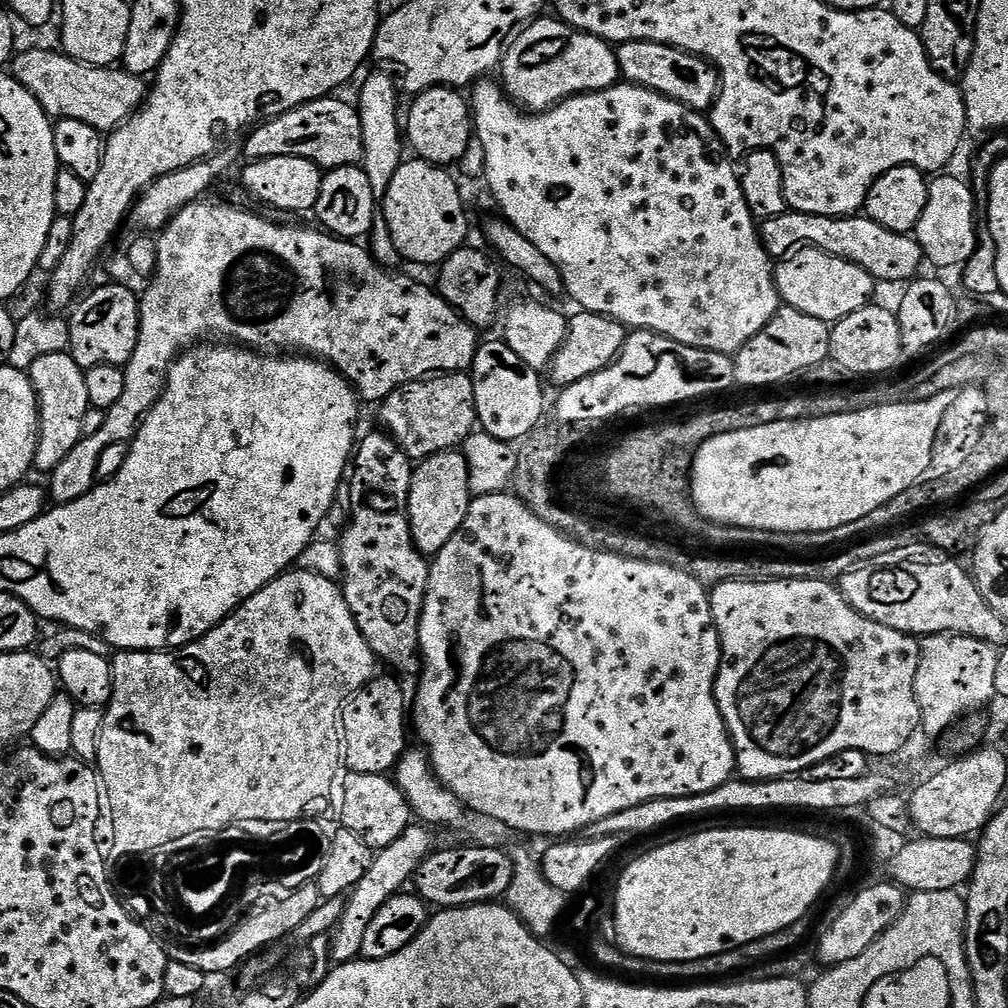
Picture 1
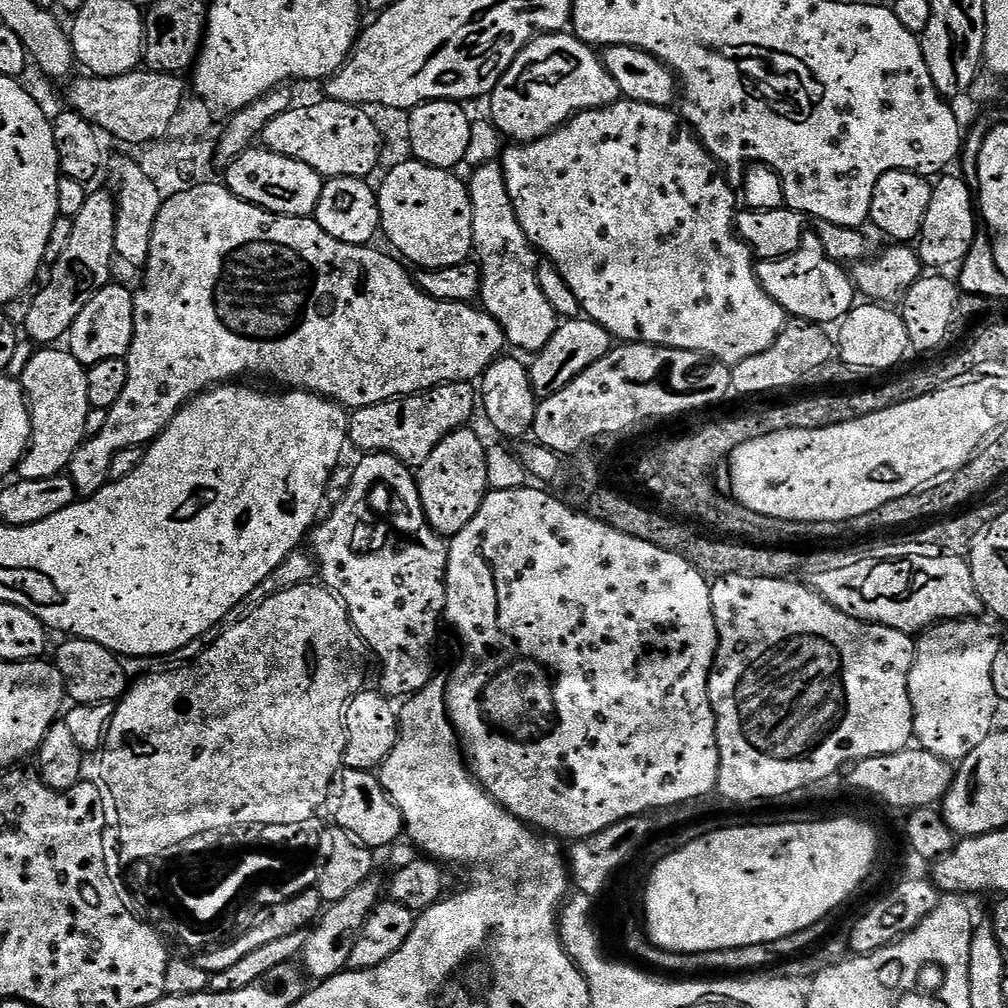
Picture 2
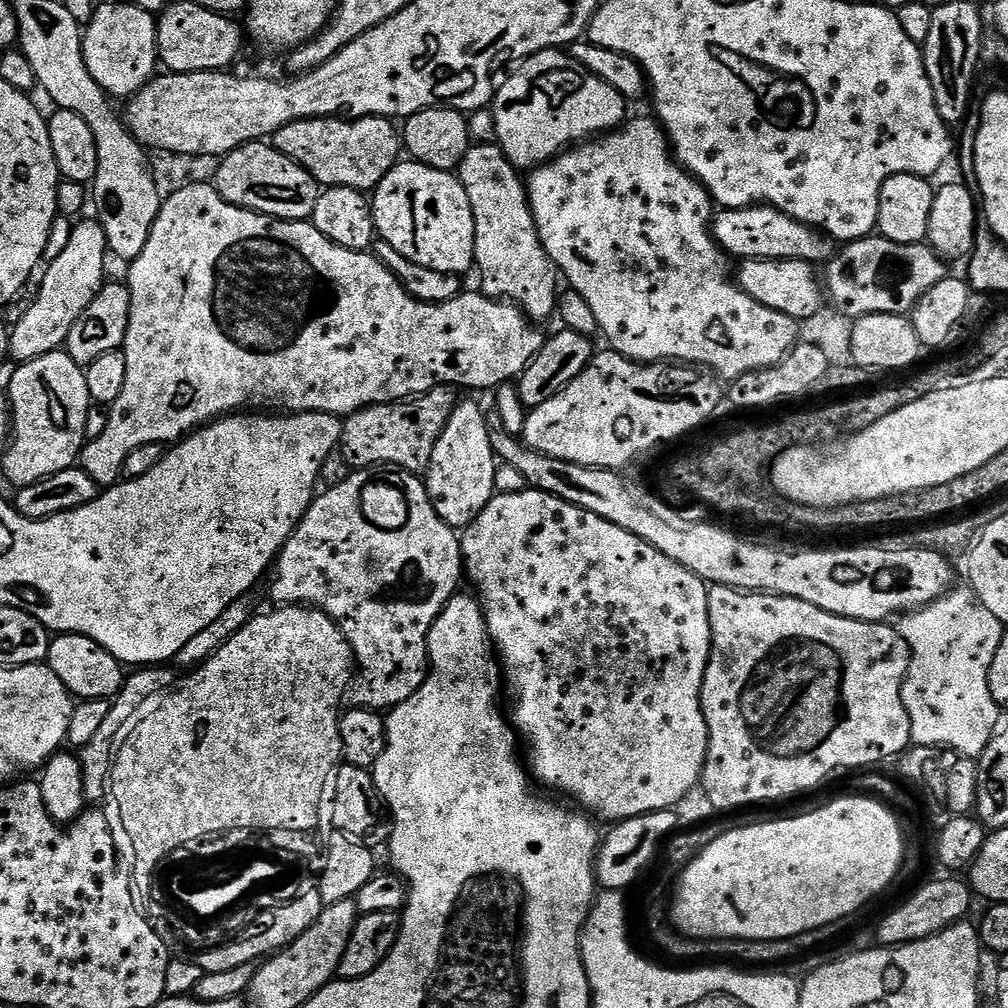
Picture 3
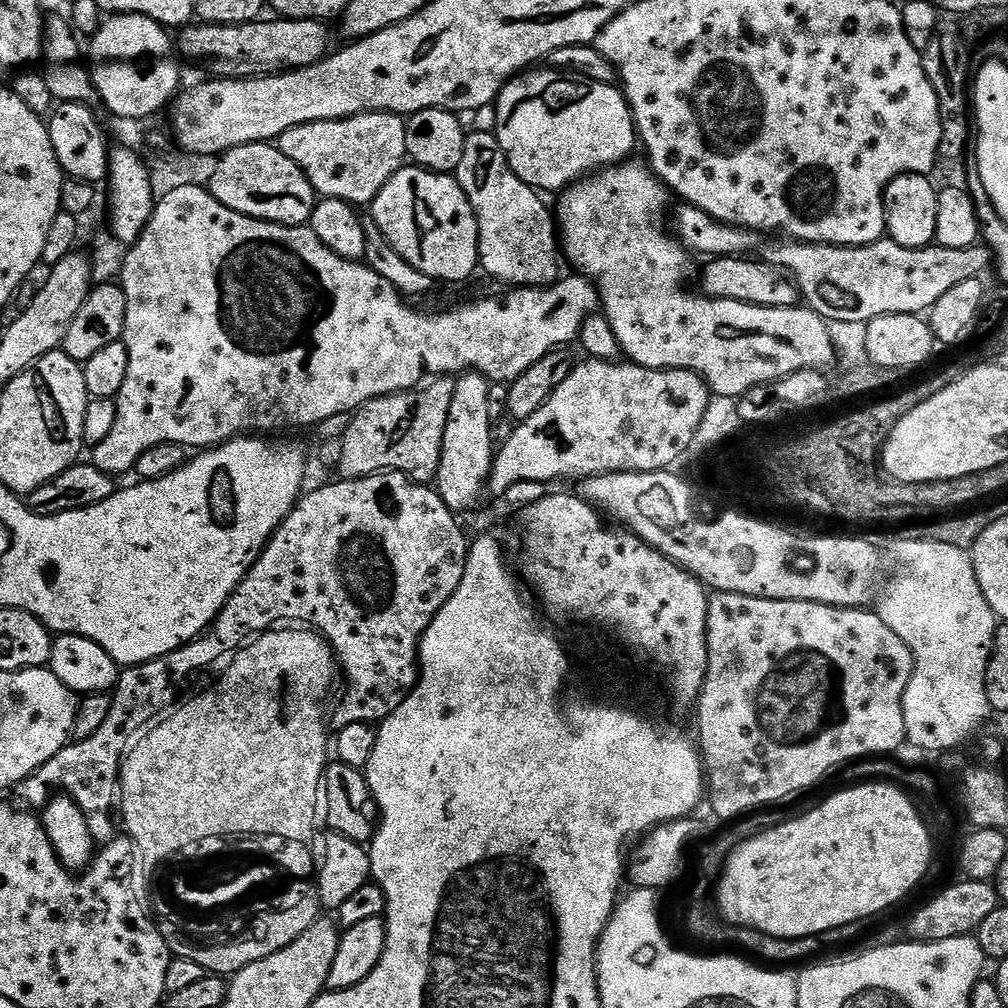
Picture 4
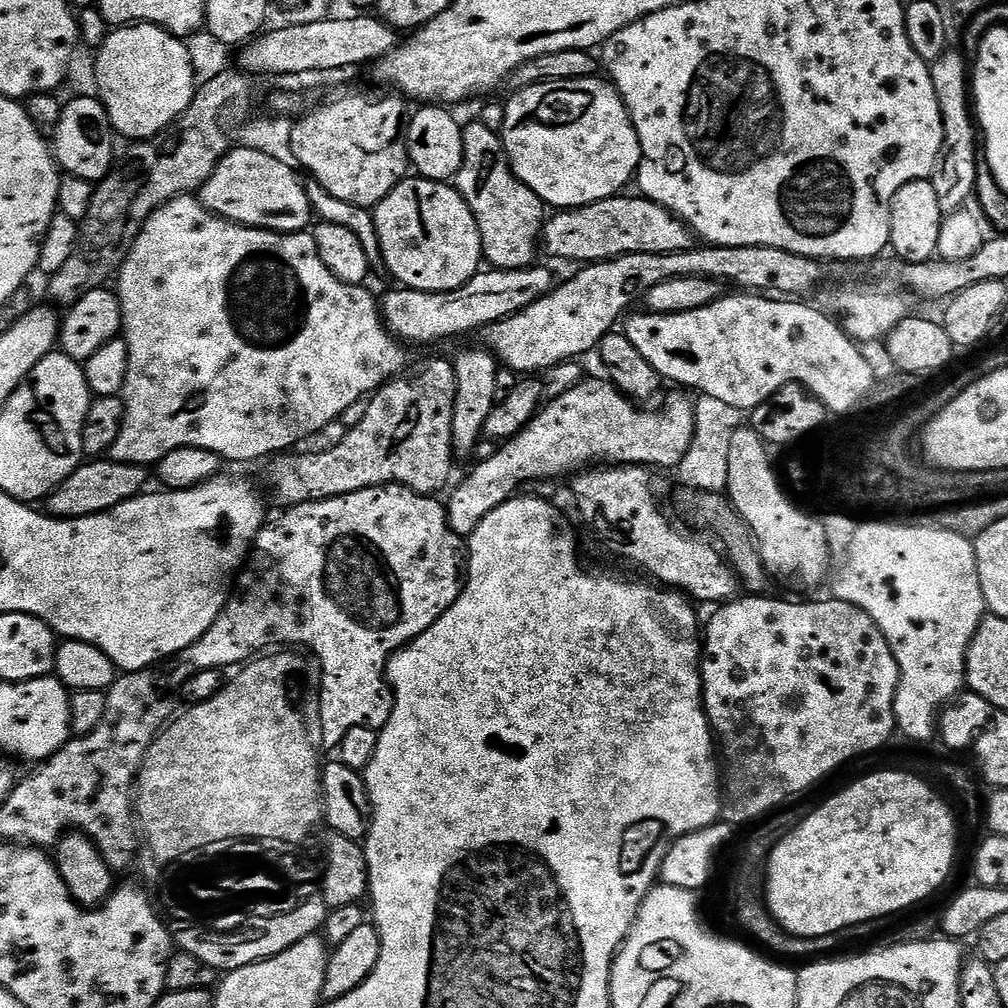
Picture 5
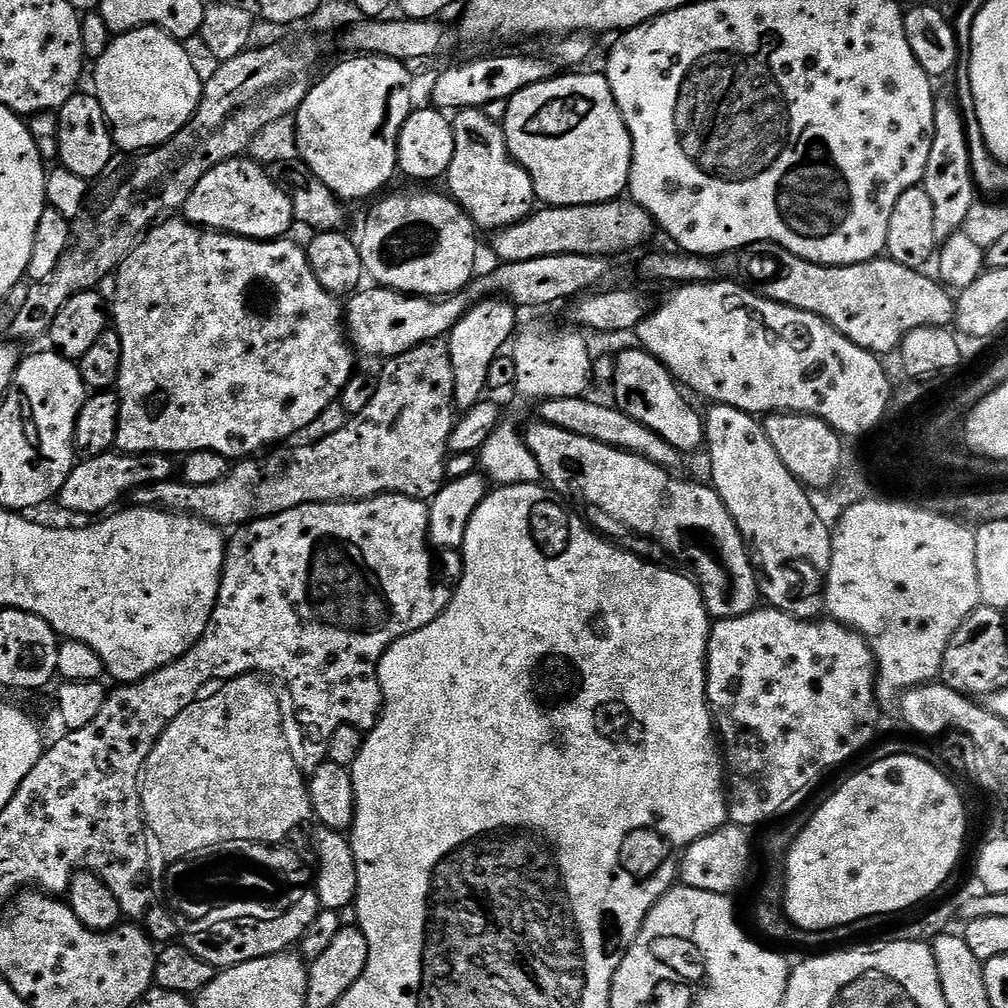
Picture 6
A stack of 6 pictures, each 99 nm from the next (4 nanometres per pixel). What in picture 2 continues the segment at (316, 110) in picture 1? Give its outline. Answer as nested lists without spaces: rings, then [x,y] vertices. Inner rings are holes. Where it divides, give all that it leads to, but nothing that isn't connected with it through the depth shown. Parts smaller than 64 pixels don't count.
[[[321,98],[317,104],[293,106],[274,118],[262,135],[263,147],[274,154],[306,162],[325,178],[368,178],[380,164],[380,128],[359,104]]]

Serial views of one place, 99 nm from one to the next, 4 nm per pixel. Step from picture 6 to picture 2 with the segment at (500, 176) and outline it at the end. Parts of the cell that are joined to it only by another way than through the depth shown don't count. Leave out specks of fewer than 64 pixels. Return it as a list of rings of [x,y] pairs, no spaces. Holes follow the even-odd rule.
[[[499,163],[478,166],[470,175],[466,183],[472,203],[472,247],[480,269],[479,303],[498,322],[511,347],[513,344],[527,354],[538,353],[554,338],[558,323],[554,306],[546,302],[536,277],[538,252],[518,222],[503,167]]]

